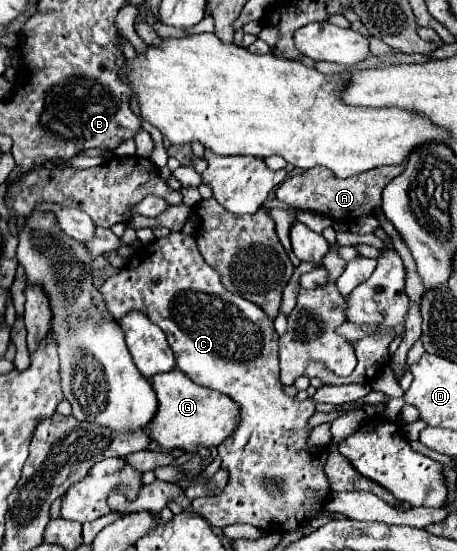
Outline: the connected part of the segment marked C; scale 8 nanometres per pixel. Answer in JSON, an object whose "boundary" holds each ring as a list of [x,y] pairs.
{"boundary":[[[170,232],[166,238],[158,238],[158,240],[150,242],[150,244],[140,246],[136,254],[138,254],[138,256],[130,258],[128,264],[126,264],[118,274],[110,276],[110,278],[100,286],[100,294],[102,294],[104,302],[106,302],[108,312],[110,312],[116,320],[118,320],[120,316],[128,314],[130,310],[140,310],[140,312],[144,312],[156,326],[160,326],[160,328],[164,330],[166,340],[168,340],[170,348],[174,350],[176,366],[178,366],[192,382],[202,384],[202,386],[208,386],[208,388],[214,388],[214,390],[220,390],[222,394],[230,396],[230,398],[240,406],[240,416],[238,416],[238,426],[236,426],[236,430],[230,434],[230,438],[226,438],[226,440],[218,446],[218,454],[220,454],[220,458],[222,458],[222,468],[228,470],[228,474],[230,474],[228,484],[226,484],[224,492],[218,496],[196,498],[196,500],[192,502],[192,510],[194,510],[196,514],[200,514],[202,518],[206,518],[206,520],[208,520],[212,526],[216,526],[216,528],[224,528],[224,526],[230,526],[230,524],[252,524],[252,526],[256,526],[256,528],[260,528],[260,530],[264,530],[264,532],[268,532],[268,534],[272,534],[272,532],[274,532],[274,534],[284,534],[284,532],[290,532],[290,530],[302,526],[302,524],[304,524],[304,516],[306,516],[304,500],[306,500],[308,492],[310,492],[310,490],[320,490],[320,498],[322,498],[322,500],[328,496],[328,488],[330,488],[330,486],[328,486],[328,480],[326,480],[326,474],[324,474],[324,464],[326,464],[326,452],[328,452],[328,450],[326,450],[326,448],[312,448],[312,446],[306,444],[306,436],[308,436],[306,422],[308,422],[308,418],[314,414],[314,402],[312,402],[310,398],[304,400],[304,402],[298,402],[298,400],[294,400],[292,396],[284,394],[284,390],[282,390],[282,384],[280,384],[280,378],[278,378],[278,376],[280,376],[280,370],[278,370],[278,366],[280,366],[280,362],[278,362],[278,336],[276,336],[276,332],[274,332],[272,320],[270,320],[258,306],[254,306],[252,302],[248,302],[248,300],[244,300],[242,296],[236,296],[236,294],[228,292],[228,290],[224,290],[224,286],[222,286],[222,282],[220,282],[216,270],[214,270],[212,266],[204,264],[204,258],[202,258],[202,254],[198,252],[198,246],[196,246],[194,236],[184,236],[182,232]]]}

